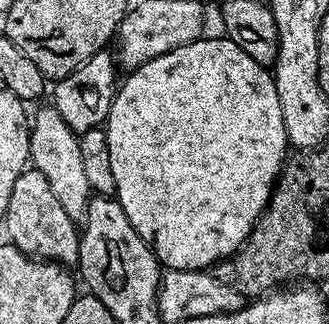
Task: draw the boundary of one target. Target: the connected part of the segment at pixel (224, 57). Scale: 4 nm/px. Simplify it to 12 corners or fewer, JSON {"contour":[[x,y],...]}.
{"contour":[[226,36],[131,71],[114,197],[170,270],[252,237],[290,153]]}

